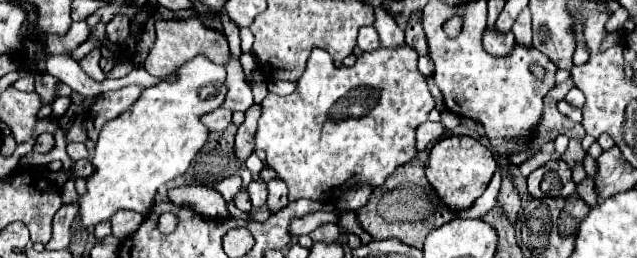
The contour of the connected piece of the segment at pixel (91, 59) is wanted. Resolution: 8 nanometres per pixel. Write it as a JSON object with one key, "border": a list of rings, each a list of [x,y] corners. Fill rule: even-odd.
{"border":[[[93,49],[83,61],[81,61],[81,67],[83,67],[83,71],[85,73],[89,73],[89,77],[93,77],[93,79],[105,79],[105,73],[101,71],[101,67],[99,67],[99,59],[101,59],[101,51],[99,49]]]}

